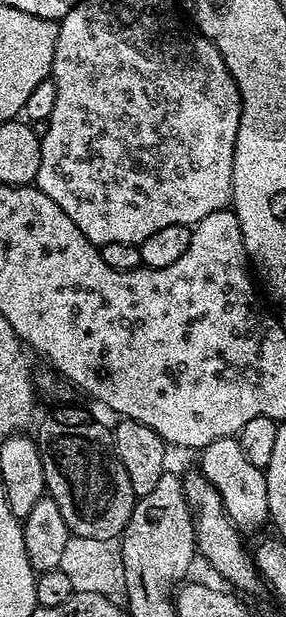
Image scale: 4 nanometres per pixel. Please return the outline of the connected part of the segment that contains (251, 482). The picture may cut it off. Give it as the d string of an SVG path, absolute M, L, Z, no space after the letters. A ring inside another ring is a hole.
M237 437L212 440L200 451L202 466L200 472L212 484L220 496L230 521L238 527L239 531L254 530L257 526L267 525L270 522L268 512L268 484L266 471L256 468L256 464L244 457Z

